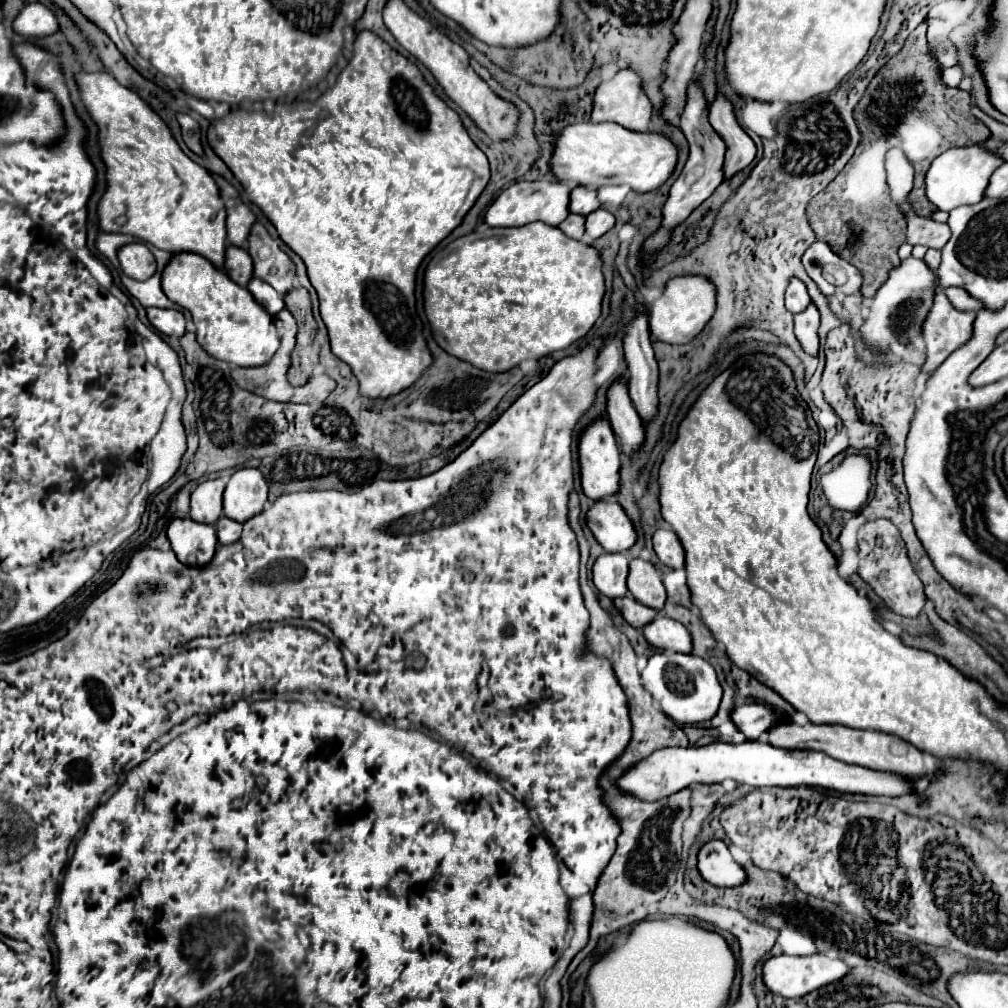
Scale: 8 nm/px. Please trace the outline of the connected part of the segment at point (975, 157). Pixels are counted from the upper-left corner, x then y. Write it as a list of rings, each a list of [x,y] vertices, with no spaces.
[[[972,144],[972,146],[960,146],[950,148],[944,154],[940,154],[928,174],[926,174],[926,196],[932,204],[936,204],[940,210],[954,210],[962,204],[976,204],[984,198],[984,190],[990,182],[992,172],[1004,164],[1004,158],[996,152],[988,150],[984,144]]]

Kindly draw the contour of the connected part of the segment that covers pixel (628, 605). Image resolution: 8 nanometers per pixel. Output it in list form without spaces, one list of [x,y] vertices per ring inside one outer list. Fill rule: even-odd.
[[[624,596],[624,598],[618,598],[614,600],[616,608],[622,612],[624,620],[634,626],[634,628],[644,628],[646,624],[650,624],[654,618],[656,618],[656,610],[654,608],[648,608],[648,606],[642,606],[640,602],[636,602],[632,596]]]

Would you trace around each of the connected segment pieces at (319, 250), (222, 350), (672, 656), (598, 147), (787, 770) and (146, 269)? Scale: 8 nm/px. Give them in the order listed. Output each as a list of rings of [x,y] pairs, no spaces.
[[[360,32],[356,36],[354,58],[350,60],[348,68],[344,68],[342,74],[338,74],[336,86],[328,88],[324,96],[320,96],[314,104],[310,102],[298,102],[294,106],[276,104],[276,110],[272,113],[248,112],[241,107],[233,108],[226,118],[212,122],[208,130],[208,142],[212,150],[228,164],[232,174],[240,180],[248,200],[254,202],[268,216],[268,220],[276,226],[278,236],[304,260],[308,268],[308,278],[320,298],[320,316],[328,328],[332,352],[352,368],[360,384],[360,394],[366,398],[390,398],[410,388],[434,362],[434,356],[424,338],[424,324],[416,310],[418,266],[454,228],[462,224],[464,216],[474,206],[474,202],[478,200],[478,196],[482,194],[482,190],[490,180],[486,154],[470,140],[470,136],[466,134],[460,122],[460,116],[434,94],[430,84],[422,78],[420,70],[412,62],[408,62],[402,54],[392,50],[376,34]]]
[[[176,254],[168,262],[162,278],[164,294],[186,308],[196,324],[198,344],[216,360],[224,360],[234,366],[252,368],[264,366],[280,348],[280,338],[272,316],[254,300],[248,288],[238,286],[226,272],[216,270],[206,258],[198,254]]]
[[[662,652],[650,656],[646,668],[642,670],[642,684],[660,704],[664,714],[678,724],[696,724],[714,718],[722,698],[722,688],[718,684],[714,668],[694,654]]]
[[[584,122],[564,128],[556,142],[556,154],[552,156],[552,172],[558,180],[574,180],[576,184],[586,186],[604,186],[604,184],[626,184],[636,192],[650,192],[660,188],[674,172],[678,162],[678,146],[662,134],[656,132],[634,132],[614,122]]]
[[[746,740],[740,744],[710,742],[706,746],[656,750],[650,758],[638,762],[638,766],[626,772],[618,780],[618,786],[624,792],[636,794],[638,798],[652,800],[652,798],[664,798],[664,794],[674,794],[676,790],[682,790],[696,782],[712,784],[712,782],[722,782],[726,778],[732,778],[740,784],[748,784],[752,788],[820,786],[836,792],[860,792],[860,794],[876,794],[876,796],[902,796],[914,788],[910,782],[906,782],[896,774],[844,764],[816,750],[782,750],[758,740]]]
[[[140,242],[122,246],[118,258],[124,274],[134,280],[148,280],[156,272],[156,260],[152,252]]]

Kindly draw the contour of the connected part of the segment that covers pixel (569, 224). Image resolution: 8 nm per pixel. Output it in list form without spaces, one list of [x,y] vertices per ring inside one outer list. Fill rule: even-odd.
[[[570,214],[564,224],[560,224],[558,228],[564,230],[564,234],[568,234],[568,238],[574,238],[574,240],[580,240],[584,236],[584,222],[586,222],[586,216],[582,214]]]

